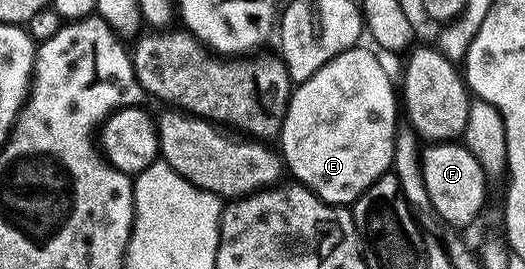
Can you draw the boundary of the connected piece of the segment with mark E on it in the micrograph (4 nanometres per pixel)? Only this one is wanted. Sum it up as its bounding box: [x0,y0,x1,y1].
[279,44,399,206]

